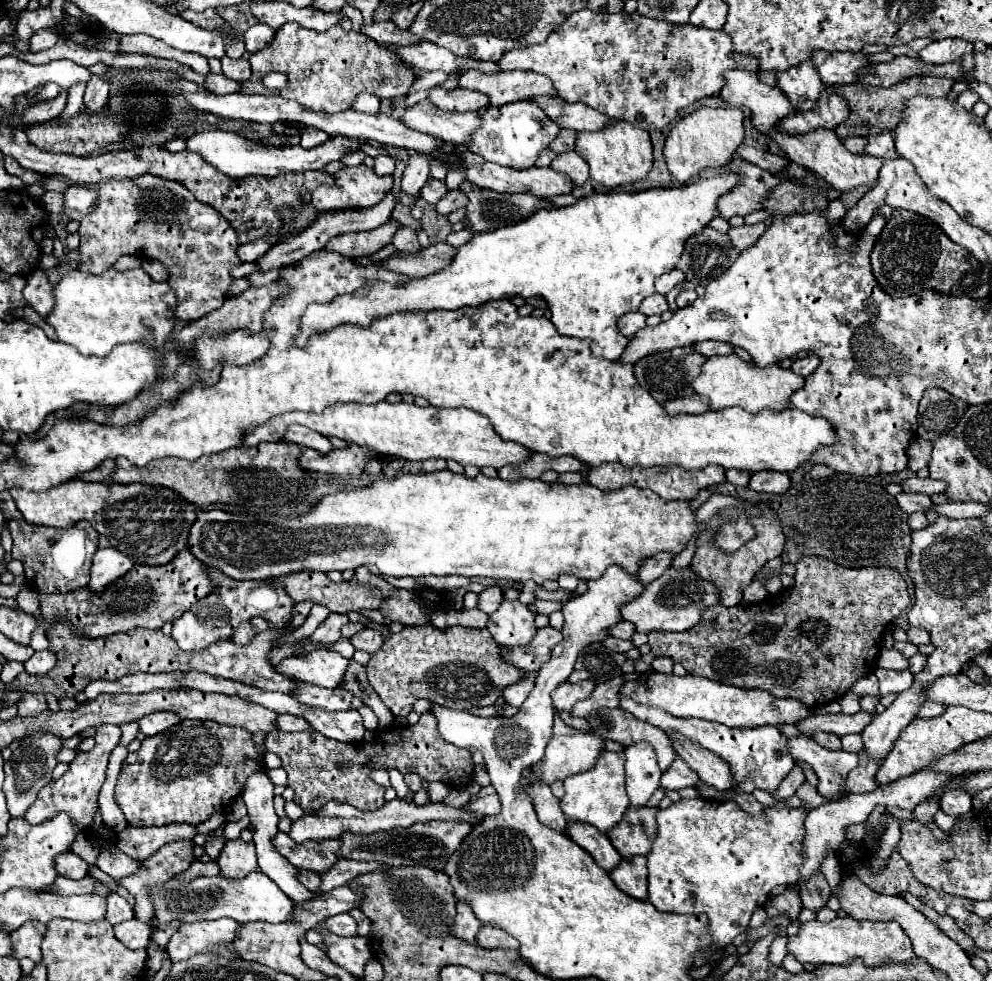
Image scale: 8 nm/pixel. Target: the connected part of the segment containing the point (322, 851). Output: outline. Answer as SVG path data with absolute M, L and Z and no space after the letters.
M278 833L276 839L272 839L272 845L276 845L276 851L282 857L286 857L294 867L322 873L338 861L340 841L332 839L332 841L322 841L322 843L316 843L316 841L296 843L286 833Z

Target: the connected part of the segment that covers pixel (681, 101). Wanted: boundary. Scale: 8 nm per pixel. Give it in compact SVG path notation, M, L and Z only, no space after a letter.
M582 9L572 13L558 29L554 29L546 43L530 45L526 49L508 51L498 65L504 71L526 69L534 73L542 73L550 77L554 83L558 97L568 103L582 101L592 109L606 113L610 119L624 119L640 129L654 131L670 125L680 109L690 107L694 101L704 97L718 95L724 85L724 73L730 69L740 71L758 71L758 61L754 57L736 53L728 33L710 31L704 27L696 27L690 23L684 25L668 25L668 21L652 21L650 17L640 17L640 13L594 13L590 9Z

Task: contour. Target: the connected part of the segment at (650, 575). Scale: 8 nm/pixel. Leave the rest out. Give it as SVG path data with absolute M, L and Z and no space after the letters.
M658 553L658 555L650 557L650 559L642 565L642 569L640 569L640 573L638 573L638 581L640 581L642 585L652 583L654 579L658 579L658 577L668 569L670 561L672 561L672 555L668 555L668 553Z

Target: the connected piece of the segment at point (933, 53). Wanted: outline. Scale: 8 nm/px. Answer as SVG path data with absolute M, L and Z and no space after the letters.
M942 39L942 41L932 41L928 47L920 51L920 59L932 65L942 65L942 63L952 63L958 61L964 53L972 53L974 47L972 43L964 39Z

